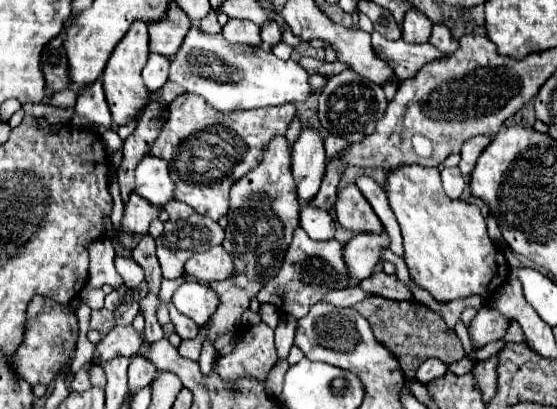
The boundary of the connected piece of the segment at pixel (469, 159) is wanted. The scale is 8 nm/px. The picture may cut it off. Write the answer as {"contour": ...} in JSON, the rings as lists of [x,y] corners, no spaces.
{"contour":[[[484,134],[474,136],[474,138],[470,138],[468,142],[464,142],[462,152],[460,152],[462,160],[460,160],[458,168],[460,168],[460,172],[462,172],[466,178],[470,176],[470,172],[472,172],[474,166],[476,166],[478,156],[484,152],[484,148],[486,148],[490,142],[492,142],[492,138],[490,138],[490,136],[484,136]]]}

